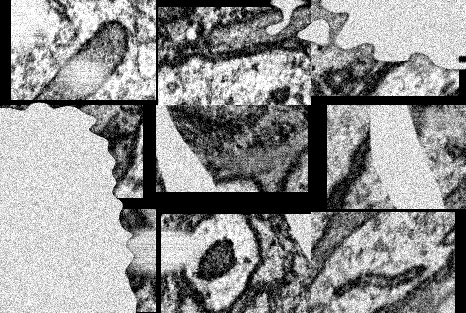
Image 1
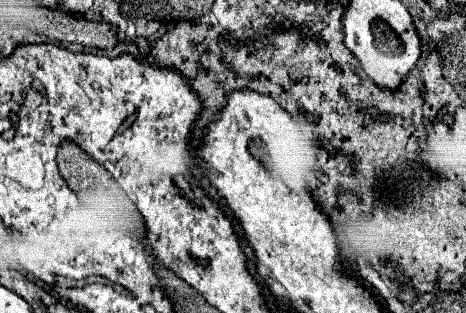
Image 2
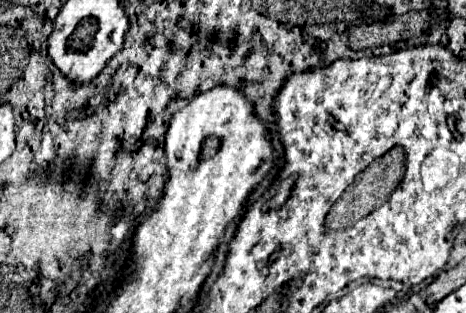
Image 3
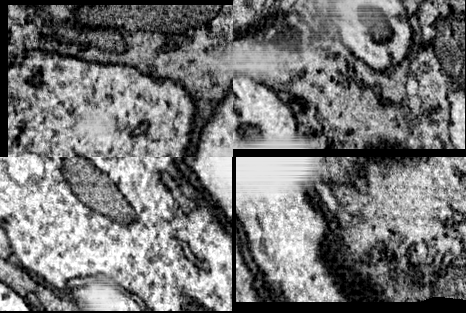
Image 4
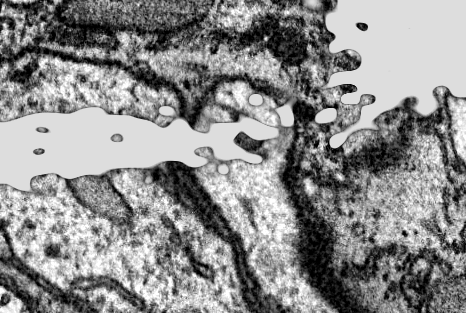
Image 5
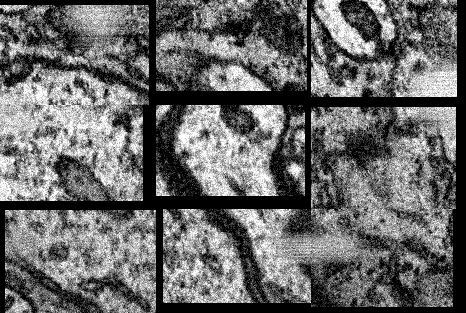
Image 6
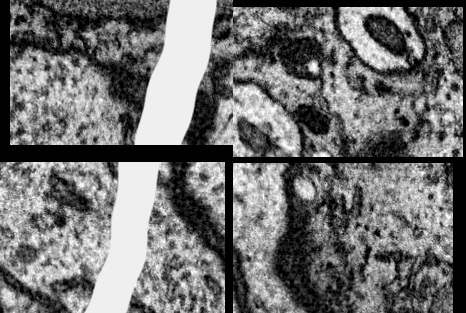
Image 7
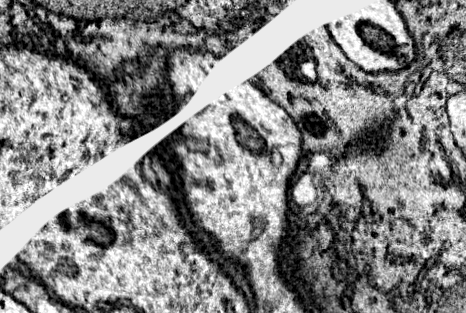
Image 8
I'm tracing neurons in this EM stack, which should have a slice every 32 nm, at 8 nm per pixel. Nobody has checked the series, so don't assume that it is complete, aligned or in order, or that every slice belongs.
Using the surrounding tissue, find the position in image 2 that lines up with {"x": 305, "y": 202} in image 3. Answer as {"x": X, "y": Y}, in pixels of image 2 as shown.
{"x": 160, "y": 202}

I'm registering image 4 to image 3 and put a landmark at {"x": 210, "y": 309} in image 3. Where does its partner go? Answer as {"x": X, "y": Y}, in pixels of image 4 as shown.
{"x": 257, "y": 297}

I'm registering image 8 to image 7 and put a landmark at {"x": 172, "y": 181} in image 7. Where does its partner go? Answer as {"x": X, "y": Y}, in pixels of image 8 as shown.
{"x": 179, "y": 192}

